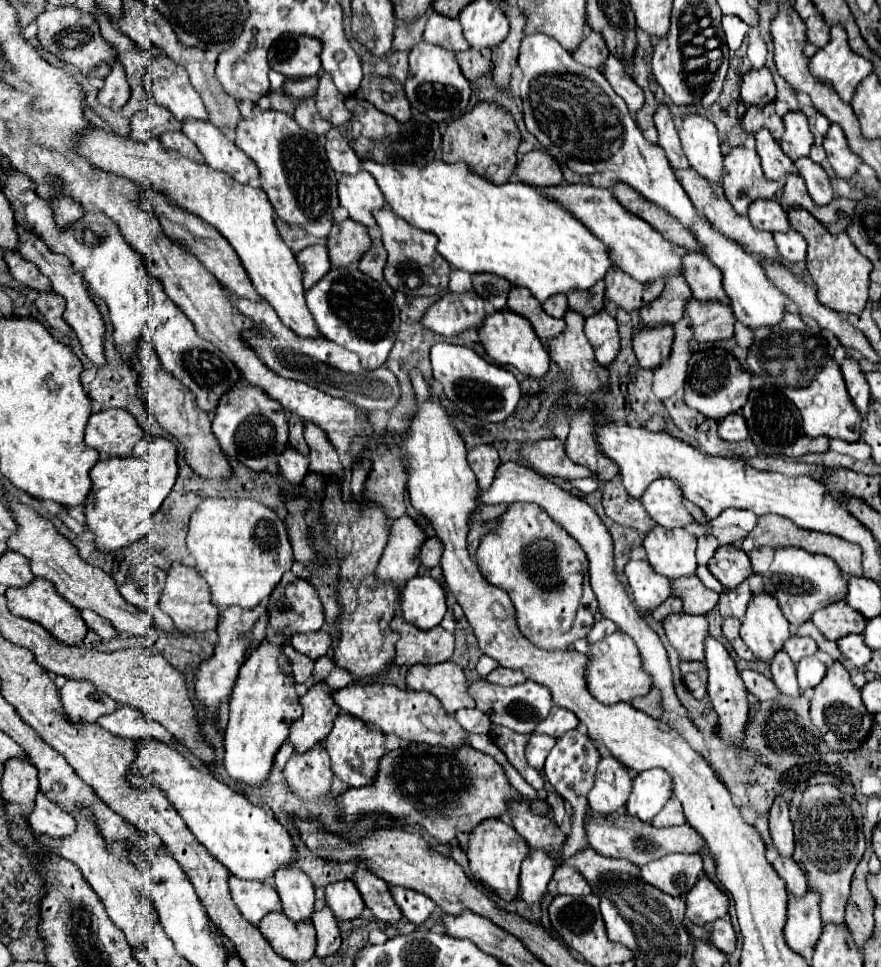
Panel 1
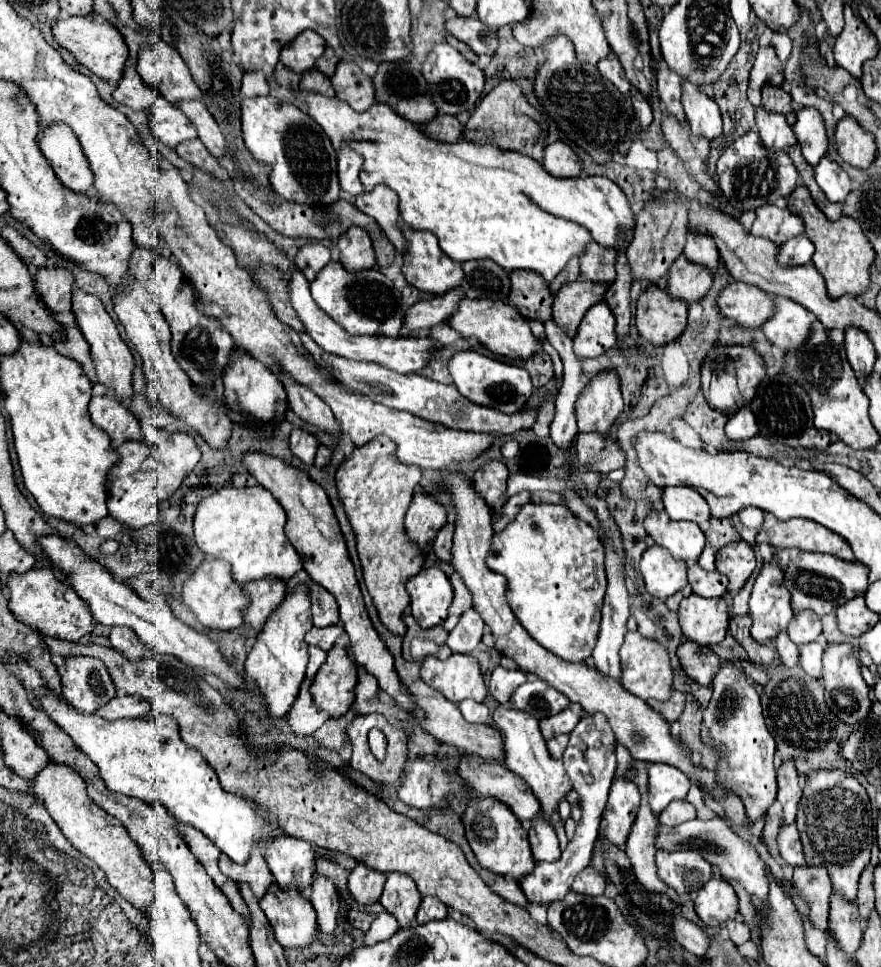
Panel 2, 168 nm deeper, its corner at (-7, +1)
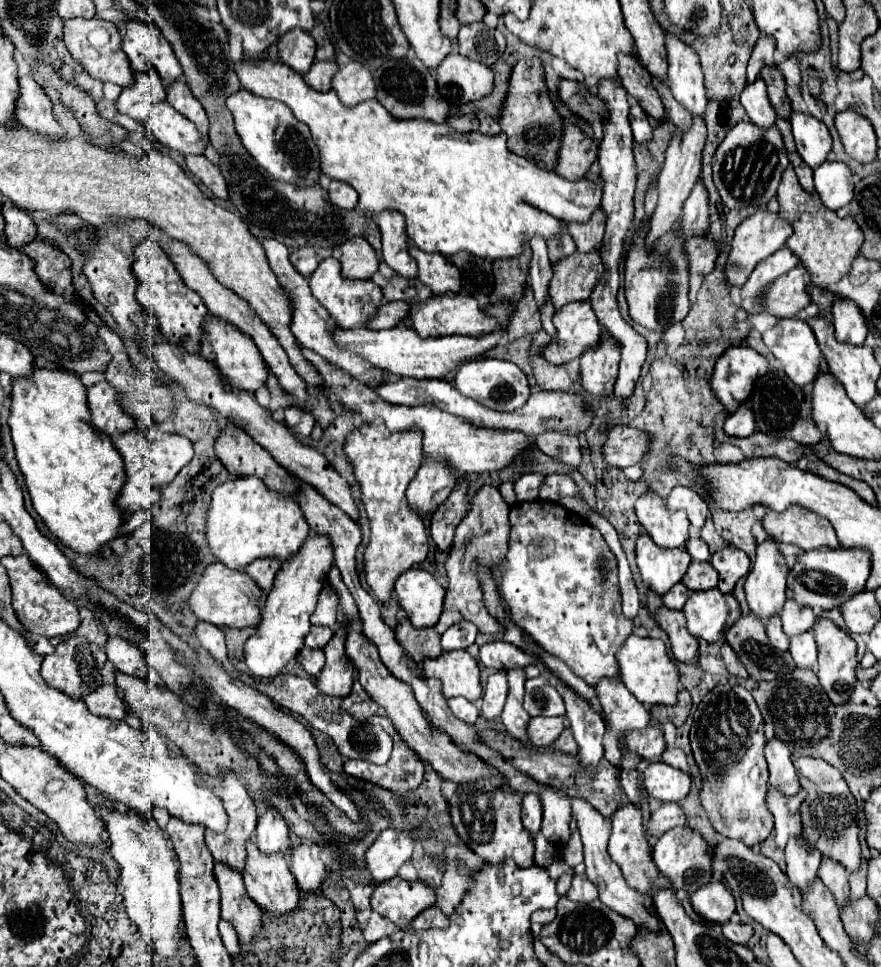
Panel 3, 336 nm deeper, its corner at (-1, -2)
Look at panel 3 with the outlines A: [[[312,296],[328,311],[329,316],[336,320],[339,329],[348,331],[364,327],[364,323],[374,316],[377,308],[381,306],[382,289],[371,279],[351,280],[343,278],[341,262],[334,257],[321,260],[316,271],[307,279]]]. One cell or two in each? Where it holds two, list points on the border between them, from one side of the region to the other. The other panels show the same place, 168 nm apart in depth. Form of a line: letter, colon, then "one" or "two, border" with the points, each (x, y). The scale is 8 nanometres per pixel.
A: one

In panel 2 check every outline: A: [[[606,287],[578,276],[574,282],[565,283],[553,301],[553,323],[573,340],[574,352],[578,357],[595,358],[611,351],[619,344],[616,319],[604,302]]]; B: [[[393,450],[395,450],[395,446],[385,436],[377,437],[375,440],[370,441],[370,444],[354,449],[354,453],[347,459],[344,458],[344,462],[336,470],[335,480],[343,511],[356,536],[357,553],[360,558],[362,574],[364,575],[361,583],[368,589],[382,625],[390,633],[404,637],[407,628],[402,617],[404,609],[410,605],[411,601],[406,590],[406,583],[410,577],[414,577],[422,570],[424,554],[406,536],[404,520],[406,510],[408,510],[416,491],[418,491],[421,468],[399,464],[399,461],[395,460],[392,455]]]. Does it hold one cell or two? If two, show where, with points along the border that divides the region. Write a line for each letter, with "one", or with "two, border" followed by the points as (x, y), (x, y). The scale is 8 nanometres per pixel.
A: two, border (603, 301), (597, 302), (585, 313), (574, 340)
B: one

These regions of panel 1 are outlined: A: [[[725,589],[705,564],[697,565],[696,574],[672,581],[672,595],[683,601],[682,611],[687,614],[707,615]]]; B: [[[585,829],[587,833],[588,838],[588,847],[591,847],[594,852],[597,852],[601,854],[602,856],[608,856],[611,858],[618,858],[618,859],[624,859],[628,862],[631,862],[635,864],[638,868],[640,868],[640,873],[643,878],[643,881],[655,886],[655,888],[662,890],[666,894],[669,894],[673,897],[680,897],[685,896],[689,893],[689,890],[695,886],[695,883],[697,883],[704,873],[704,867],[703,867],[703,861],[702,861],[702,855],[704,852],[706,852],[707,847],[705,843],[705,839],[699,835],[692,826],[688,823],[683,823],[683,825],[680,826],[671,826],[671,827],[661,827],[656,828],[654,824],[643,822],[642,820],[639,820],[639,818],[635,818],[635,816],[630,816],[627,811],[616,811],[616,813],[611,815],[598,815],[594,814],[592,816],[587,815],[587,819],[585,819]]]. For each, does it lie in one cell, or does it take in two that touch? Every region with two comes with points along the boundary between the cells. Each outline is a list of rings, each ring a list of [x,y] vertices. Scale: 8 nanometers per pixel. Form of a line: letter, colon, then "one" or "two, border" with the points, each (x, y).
A: two, border (696, 574), (706, 586), (719, 593)
B: two, border (701, 855), (694, 852), (671, 852), (648, 861), (640, 869)

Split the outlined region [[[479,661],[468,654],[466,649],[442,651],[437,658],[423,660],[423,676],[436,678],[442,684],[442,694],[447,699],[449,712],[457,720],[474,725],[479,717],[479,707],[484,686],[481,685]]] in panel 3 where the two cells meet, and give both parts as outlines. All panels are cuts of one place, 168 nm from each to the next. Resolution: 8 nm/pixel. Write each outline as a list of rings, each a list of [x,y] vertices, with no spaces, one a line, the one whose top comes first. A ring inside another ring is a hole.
[[[466,649],[442,651],[437,658],[423,660],[423,676],[438,679],[446,699],[461,697],[478,703],[484,689],[479,665]]]
[[[455,697],[447,699],[447,706],[449,712],[457,720],[462,720],[462,722],[472,725],[476,723],[476,720],[478,720],[480,707],[480,704],[478,703],[472,703],[464,698]]]

